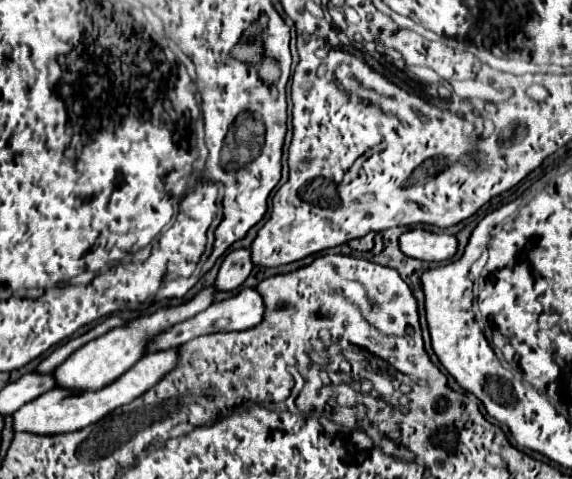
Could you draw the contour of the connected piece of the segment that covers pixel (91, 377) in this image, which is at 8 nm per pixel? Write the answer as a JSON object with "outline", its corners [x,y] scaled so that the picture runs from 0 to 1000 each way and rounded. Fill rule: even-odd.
{"outline":[[[358,601],[351,605],[334,630],[327,635],[316,635],[309,643],[295,639],[295,643],[278,643],[271,656],[264,660],[247,660],[240,668],[229,668],[222,672],[219,685],[205,685],[205,689],[194,689],[187,693],[184,701],[142,722],[138,731],[131,731],[131,739],[124,739],[110,760],[103,760],[96,768],[96,781],[103,781],[103,806],[100,810],[117,810],[117,814],[177,814],[180,806],[201,797],[215,777],[222,777],[243,747],[250,747],[253,739],[253,722],[257,714],[285,693],[292,681],[302,681],[302,676],[313,676],[334,660],[341,660],[344,651],[358,647],[369,630],[372,630],[372,614],[376,614],[376,601]]]}

